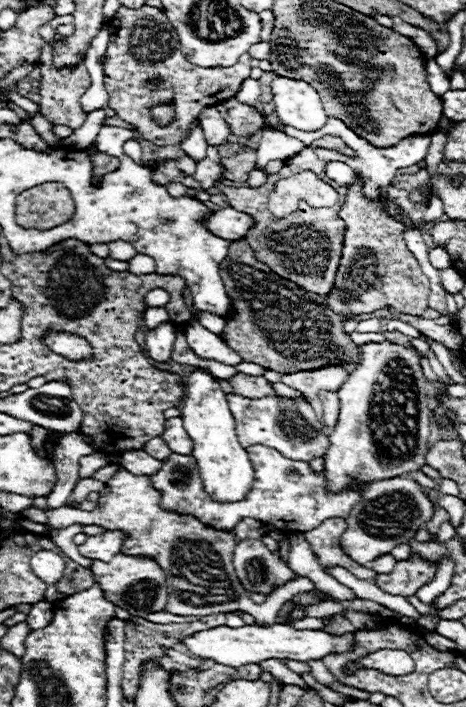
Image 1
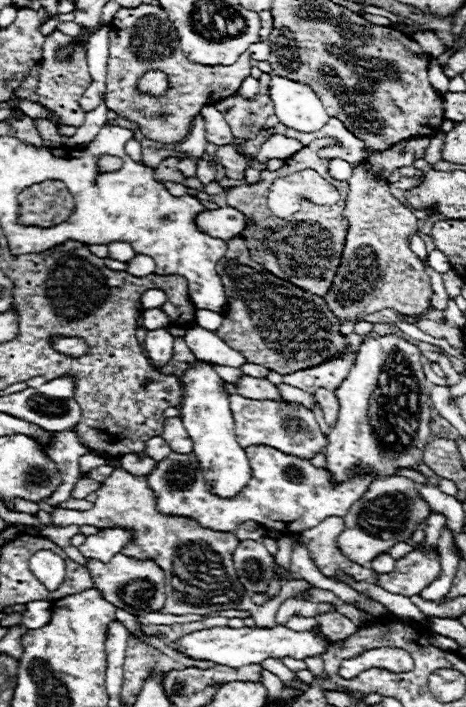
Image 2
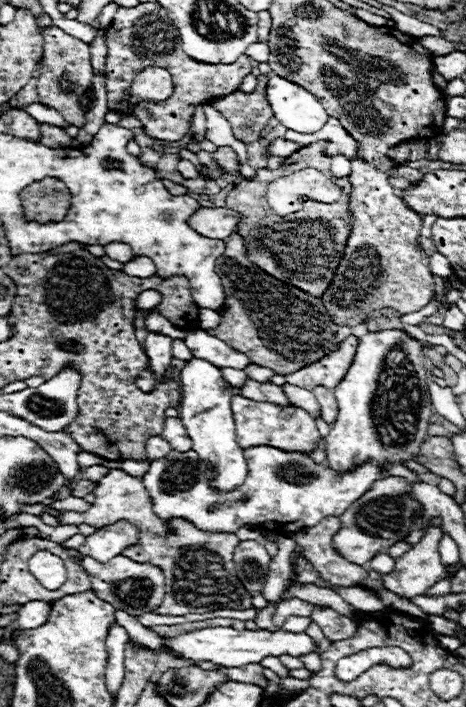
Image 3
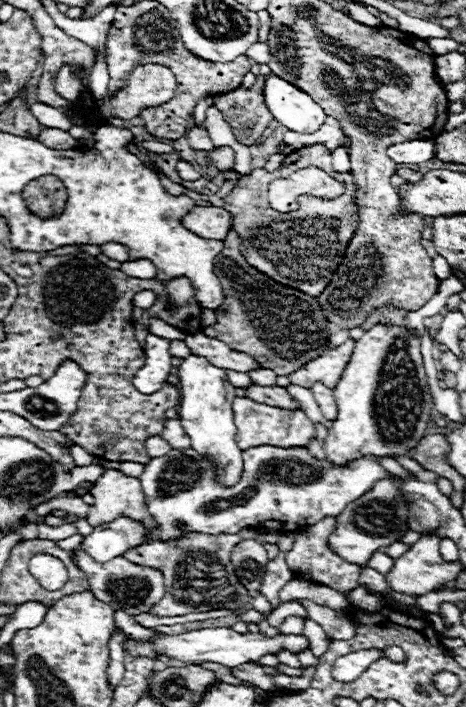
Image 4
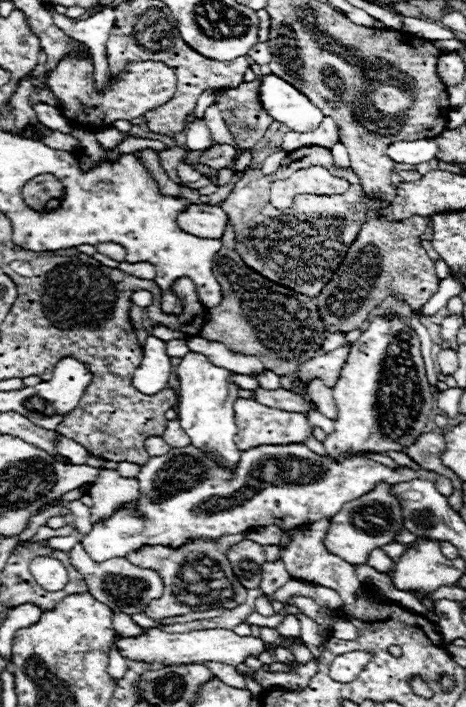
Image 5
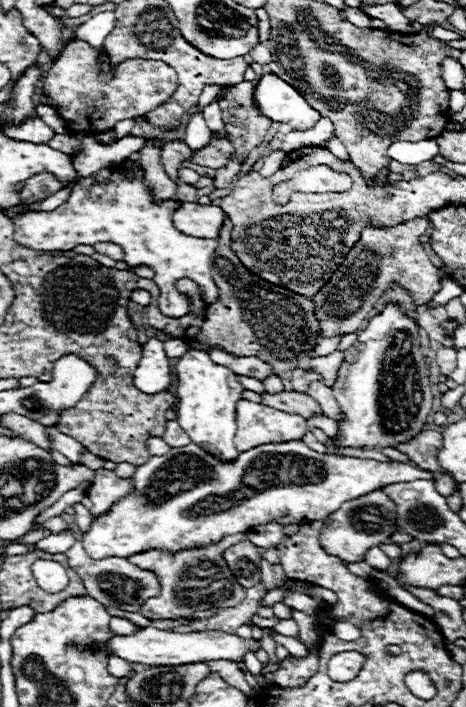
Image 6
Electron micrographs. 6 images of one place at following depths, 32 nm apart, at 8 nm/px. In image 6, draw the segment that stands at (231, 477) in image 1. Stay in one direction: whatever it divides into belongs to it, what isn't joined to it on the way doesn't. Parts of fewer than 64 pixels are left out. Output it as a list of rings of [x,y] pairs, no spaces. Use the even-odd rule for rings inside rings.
[[[188,348],[184,356],[180,356],[174,374],[178,378],[176,414],[180,426],[186,430],[190,440],[218,458],[236,458],[240,454],[232,442],[236,434],[236,402],[242,400],[244,392],[244,386],[240,384],[238,376],[226,366],[212,362],[212,358],[206,352],[192,348]]]

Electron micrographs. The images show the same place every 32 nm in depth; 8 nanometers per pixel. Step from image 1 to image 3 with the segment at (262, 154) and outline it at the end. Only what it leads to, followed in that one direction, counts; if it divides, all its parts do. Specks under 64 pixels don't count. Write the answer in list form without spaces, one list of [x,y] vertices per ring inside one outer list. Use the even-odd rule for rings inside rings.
[[[277,138],[267,147],[267,153],[270,156],[280,156],[286,158],[299,150],[299,148],[300,147],[294,142],[290,142],[284,138]]]

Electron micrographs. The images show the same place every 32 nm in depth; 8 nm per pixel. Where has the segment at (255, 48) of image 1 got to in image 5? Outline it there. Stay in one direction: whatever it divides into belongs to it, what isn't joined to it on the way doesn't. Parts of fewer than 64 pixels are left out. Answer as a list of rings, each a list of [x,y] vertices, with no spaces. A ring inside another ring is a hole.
[[[258,42],[258,44],[248,52],[248,56],[250,56],[256,64],[268,64],[270,58],[272,58],[272,54],[270,54],[270,50],[268,50],[268,46],[266,46],[264,42]]]

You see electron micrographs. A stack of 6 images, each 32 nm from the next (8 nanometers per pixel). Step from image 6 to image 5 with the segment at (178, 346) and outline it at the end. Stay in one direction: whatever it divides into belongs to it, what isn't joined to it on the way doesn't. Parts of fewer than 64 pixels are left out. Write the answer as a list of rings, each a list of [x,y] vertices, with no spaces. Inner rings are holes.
[[[170,340],[166,342],[166,350],[170,358],[182,358],[188,352],[188,346],[184,340]]]

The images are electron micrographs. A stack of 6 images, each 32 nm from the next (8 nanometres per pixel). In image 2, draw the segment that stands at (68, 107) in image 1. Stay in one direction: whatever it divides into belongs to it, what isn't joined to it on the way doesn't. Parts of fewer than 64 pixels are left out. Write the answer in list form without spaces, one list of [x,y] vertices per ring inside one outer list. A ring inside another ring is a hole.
[[[54,30],[50,36],[46,36],[46,42],[42,46],[42,60],[40,60],[40,78],[38,78],[38,96],[40,104],[46,110],[54,110],[60,118],[62,124],[66,126],[82,126],[84,124],[84,110],[80,108],[78,100],[84,94],[84,90],[90,86],[92,78],[88,72],[88,62],[86,62],[86,48],[76,46],[70,54],[68,60],[58,62],[58,50],[68,48],[72,44],[72,38],[62,34],[60,30]]]

